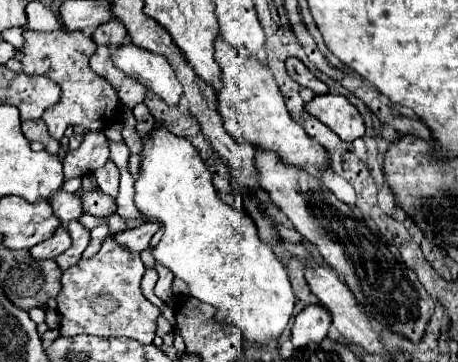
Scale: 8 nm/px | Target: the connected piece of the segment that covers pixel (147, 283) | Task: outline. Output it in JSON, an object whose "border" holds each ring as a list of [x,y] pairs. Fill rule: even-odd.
{"border":[[[155,270],[154,273],[145,273],[141,280],[141,289],[144,296],[161,310],[164,306],[164,302],[154,294],[154,287],[157,282],[156,278],[157,274]]]}

